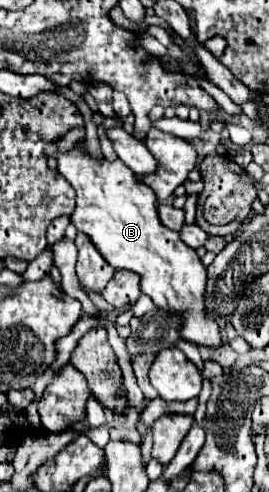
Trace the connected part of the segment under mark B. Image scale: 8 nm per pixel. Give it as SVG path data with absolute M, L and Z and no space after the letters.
M49 142L45 152L57 156L59 172L67 178L77 194L75 212L71 214L71 222L75 224L77 232L83 232L91 238L109 266L139 274L141 292L147 294L157 308L185 320L179 328L179 336L183 340L207 348L221 348L223 340L219 326L205 312L205 266L201 264L197 252L181 242L179 232L167 230L163 224L159 224L155 208L157 198L153 190L143 186L121 160L93 160L87 152L83 152L83 144L75 144L69 154L61 154L57 150L57 142Z

